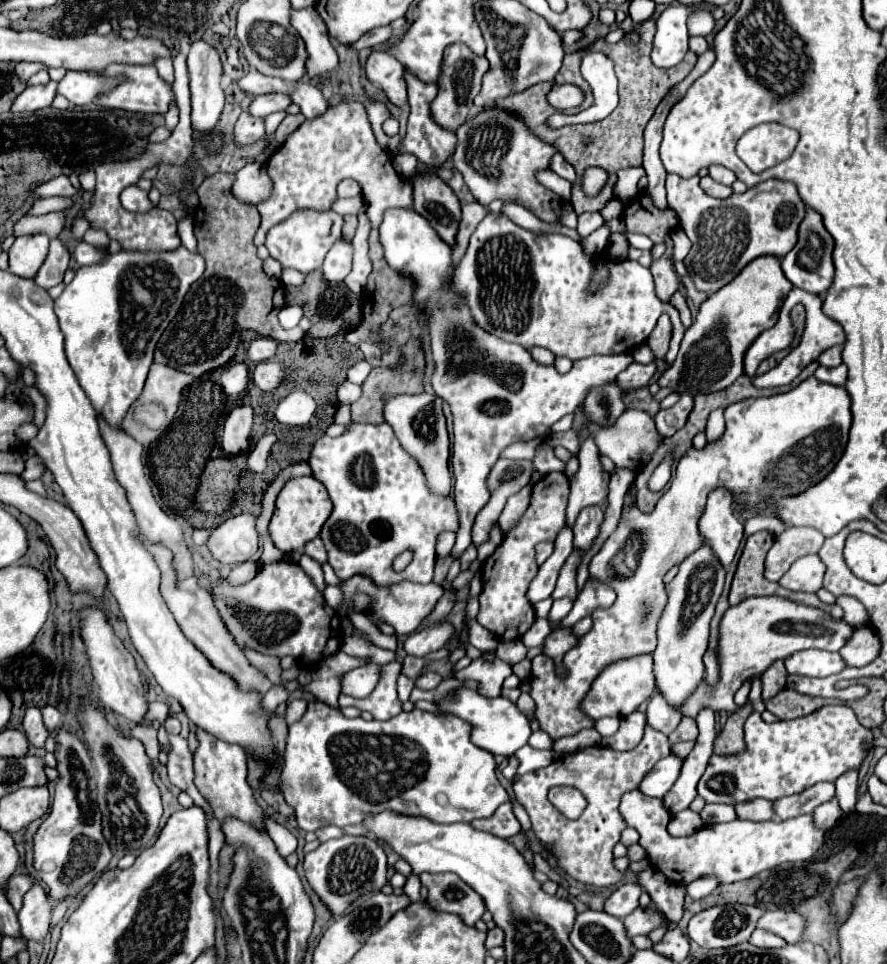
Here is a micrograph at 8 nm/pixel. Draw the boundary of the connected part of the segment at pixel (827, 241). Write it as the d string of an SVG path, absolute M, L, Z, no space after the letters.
M807 206L805 218L801 220L801 226L797 230L797 244L793 246L793 250L785 258L781 258L783 274L787 276L787 280L793 286L797 286L797 288L801 288L805 292L823 296L825 290L831 286L833 274L835 274L835 266L833 266L831 254L833 254L833 238L825 230L821 214L817 214L813 208Z

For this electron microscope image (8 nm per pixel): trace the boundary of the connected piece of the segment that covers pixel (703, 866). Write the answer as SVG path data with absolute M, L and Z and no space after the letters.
M639 790L627 792L619 806L623 818L631 828L639 832L639 846L647 852L649 862L677 884L691 884L697 878L717 878L719 884L731 884L751 878L763 870L779 866L783 862L811 860L823 846L827 830L813 824L813 816L797 816L791 820L767 820L767 822L743 822L733 820L729 824L703 826L691 836L673 838L667 832L669 812L661 798L649 798Z

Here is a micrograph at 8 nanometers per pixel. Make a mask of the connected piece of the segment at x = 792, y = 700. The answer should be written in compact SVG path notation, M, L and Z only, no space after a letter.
M785 688L773 700L765 702L765 706L779 720L793 720L793 718L809 715L823 707L823 705L832 704L832 700L828 702L821 702L819 700L821 698L817 698L816 701L816 697L801 694L791 688Z

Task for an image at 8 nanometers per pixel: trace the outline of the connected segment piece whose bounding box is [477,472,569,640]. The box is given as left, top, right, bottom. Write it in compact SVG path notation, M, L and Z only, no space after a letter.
M549 472L545 474L539 482L533 484L533 492L531 492L531 502L525 510L525 514L519 518L519 522L505 532L503 542L495 548L495 552L483 562L481 570L483 570L483 592L479 594L479 614L477 614L477 622L481 626L485 626L487 630L491 630L497 638L501 640L519 640L529 626L535 622L535 612L531 602L527 600L527 588L529 582L535 578L539 566L535 562L535 544L549 540L553 542L557 532L565 526L565 510L567 510L567 496L569 496L569 478L563 472Z

